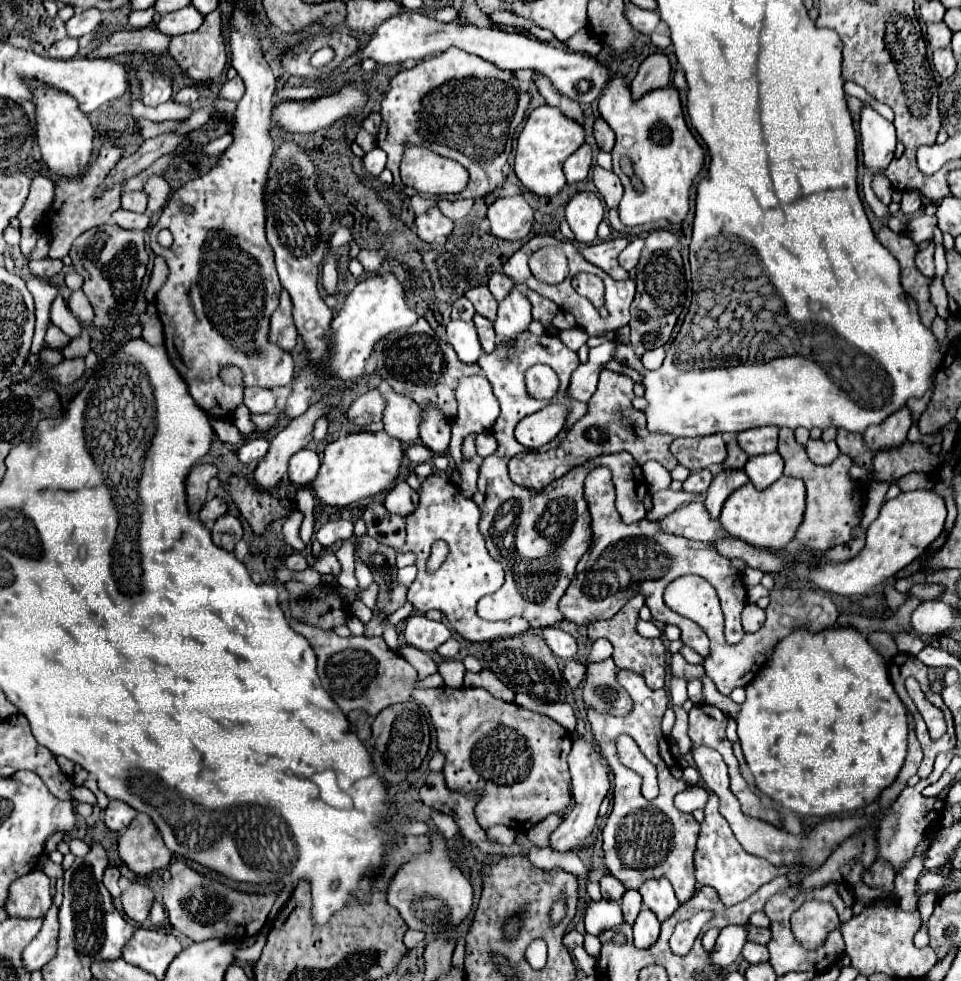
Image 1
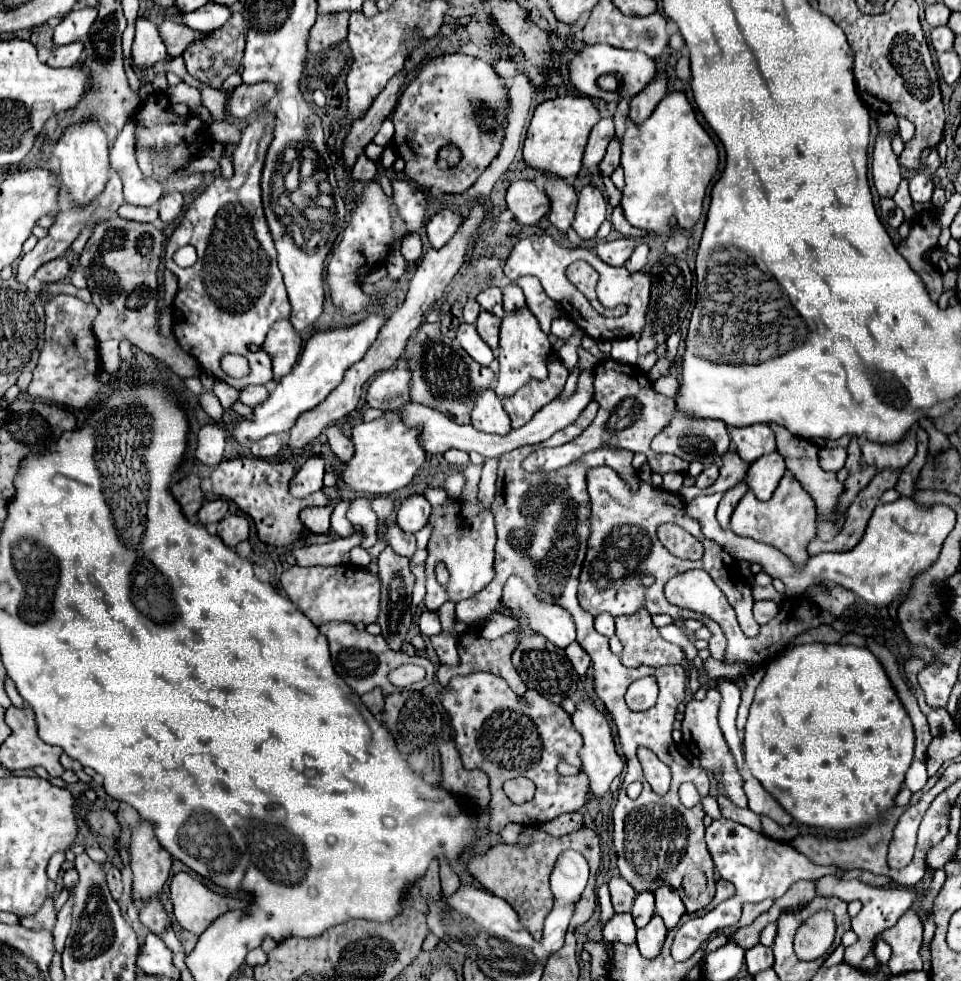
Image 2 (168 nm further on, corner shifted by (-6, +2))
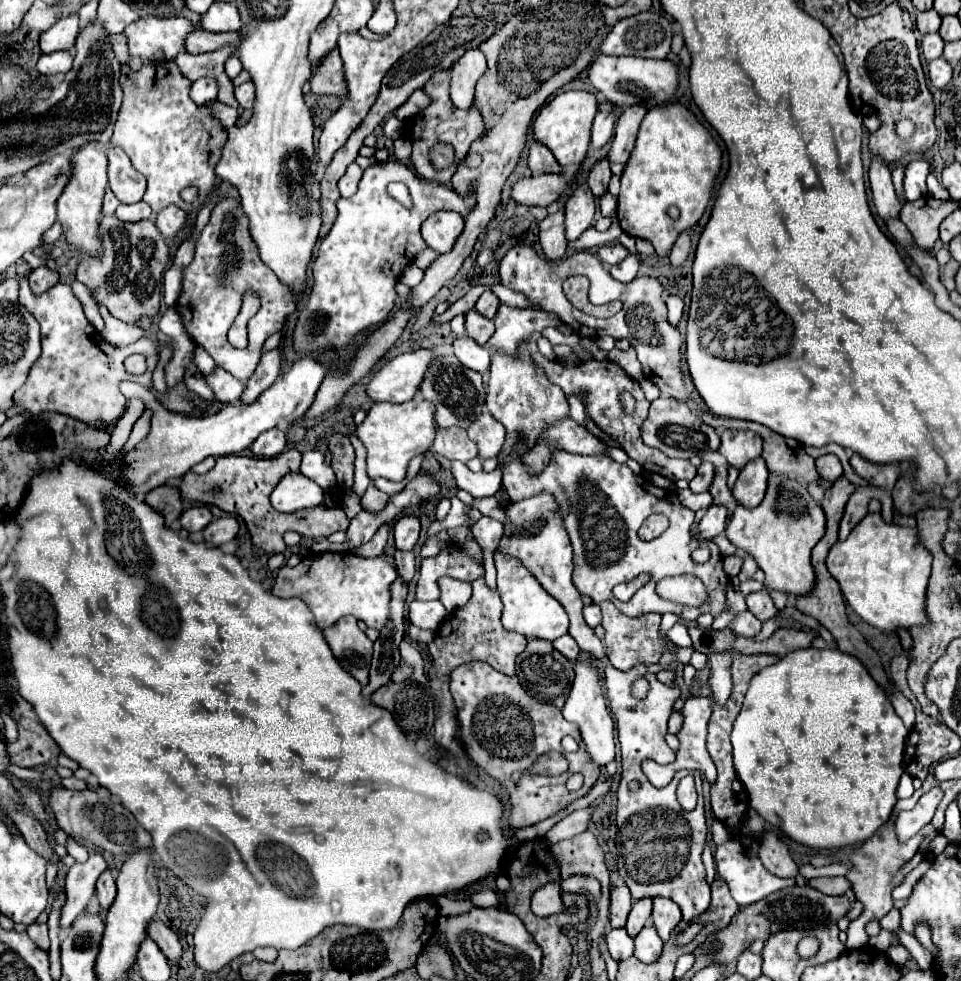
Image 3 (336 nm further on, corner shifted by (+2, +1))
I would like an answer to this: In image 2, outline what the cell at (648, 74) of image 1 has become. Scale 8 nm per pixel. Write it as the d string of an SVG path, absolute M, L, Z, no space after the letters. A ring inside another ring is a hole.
M659 73L639 95L631 99L631 105L629 105L631 121L643 123L653 113L655 105L665 97L665 93L667 93L667 75Z

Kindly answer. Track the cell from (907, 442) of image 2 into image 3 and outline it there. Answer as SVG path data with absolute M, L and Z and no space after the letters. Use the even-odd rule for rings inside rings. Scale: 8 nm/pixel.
M859 454L851 456L851 466L853 470L865 478L869 484L877 486L877 488L885 488L885 490L893 490L897 476L899 476L899 464L871 464L867 460L863 460Z

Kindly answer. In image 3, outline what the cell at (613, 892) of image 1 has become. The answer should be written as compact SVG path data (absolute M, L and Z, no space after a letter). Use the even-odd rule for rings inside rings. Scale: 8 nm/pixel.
M619 886L611 890L611 928L625 926L631 906L633 906L633 898L627 886Z

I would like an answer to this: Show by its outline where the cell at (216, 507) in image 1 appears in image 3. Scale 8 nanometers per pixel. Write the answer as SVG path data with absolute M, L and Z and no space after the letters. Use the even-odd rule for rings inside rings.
M193 506L193 508L189 508L189 510L185 510L181 514L179 522L181 522L183 530L197 532L197 530L203 530L211 522L211 518L213 516L211 516L209 508L205 508L205 506Z

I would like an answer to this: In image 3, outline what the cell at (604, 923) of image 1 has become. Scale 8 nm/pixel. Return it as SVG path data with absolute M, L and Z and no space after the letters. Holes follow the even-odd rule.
M625 928L609 930L605 940L609 944L609 952L615 962L621 962L621 960L627 960L633 956L633 938L627 934Z

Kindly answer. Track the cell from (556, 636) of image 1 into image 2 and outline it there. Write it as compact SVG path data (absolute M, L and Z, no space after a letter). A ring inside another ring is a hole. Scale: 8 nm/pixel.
M509 577L503 589L503 603L513 609L515 615L523 615L529 621L529 627L553 645L565 649L575 641L575 625L571 615L561 607L543 603L531 595L529 587L519 577Z

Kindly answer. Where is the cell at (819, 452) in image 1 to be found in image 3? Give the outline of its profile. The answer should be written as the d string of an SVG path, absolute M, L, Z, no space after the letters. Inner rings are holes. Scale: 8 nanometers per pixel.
M827 454L827 456L821 456L817 458L817 472L823 480L829 480L829 482L835 482L841 474L843 474L843 468L841 468L841 462L835 454Z

